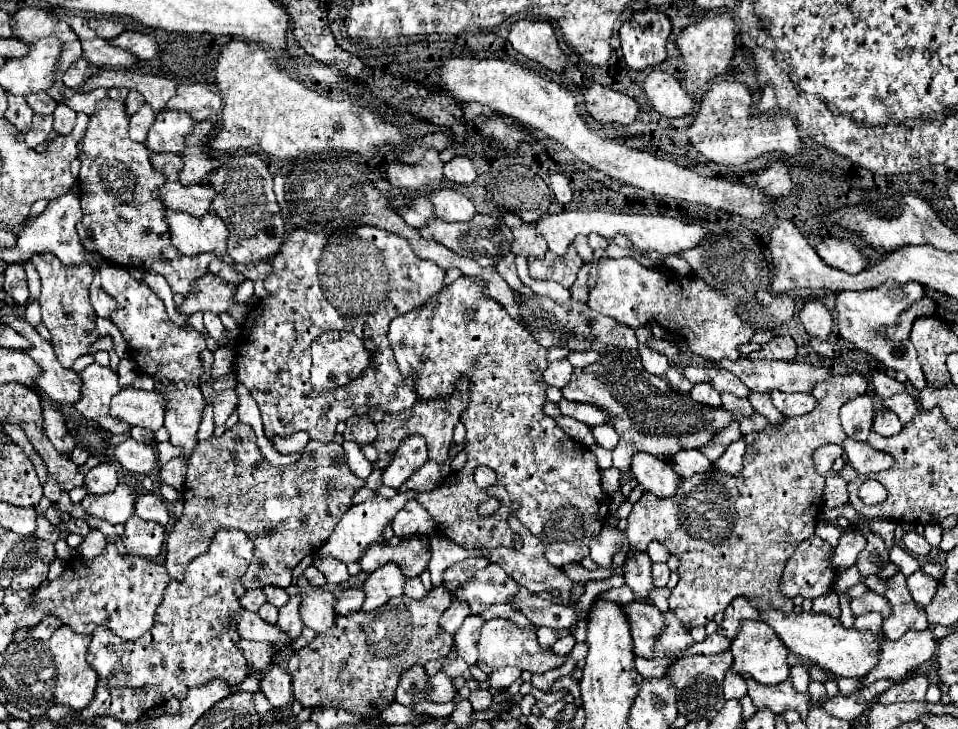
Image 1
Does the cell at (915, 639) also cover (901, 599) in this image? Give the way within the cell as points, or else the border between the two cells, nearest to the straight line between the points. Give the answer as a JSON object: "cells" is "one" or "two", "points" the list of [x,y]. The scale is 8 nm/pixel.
{"cells":"two","points":[[884,639],[895,641],[901,638],[901,636],[905,634],[907,630],[924,630],[926,627],[931,626]]}

